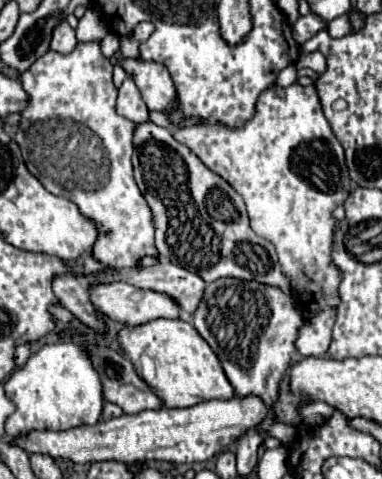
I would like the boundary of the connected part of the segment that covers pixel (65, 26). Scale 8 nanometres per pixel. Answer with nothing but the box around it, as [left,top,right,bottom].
[50,20,76,54]

